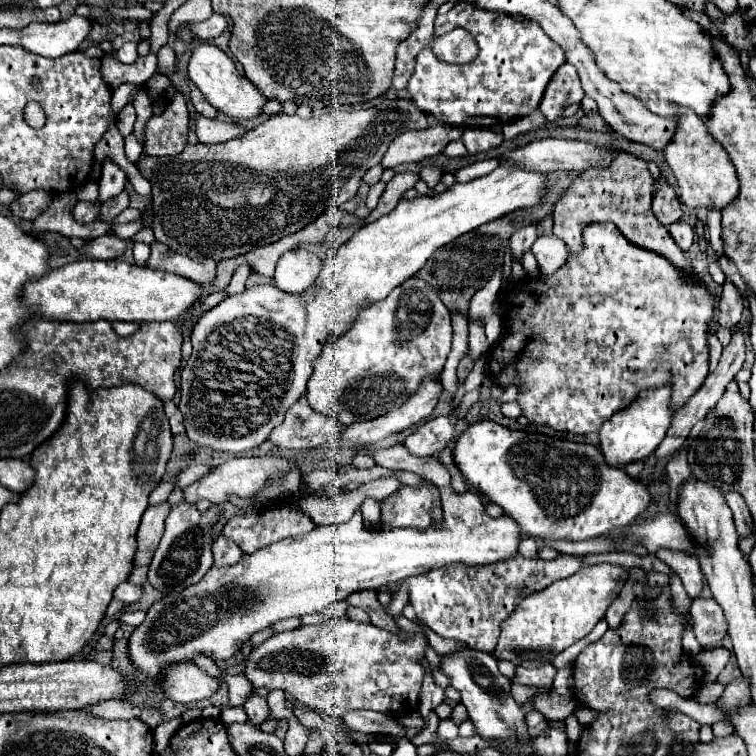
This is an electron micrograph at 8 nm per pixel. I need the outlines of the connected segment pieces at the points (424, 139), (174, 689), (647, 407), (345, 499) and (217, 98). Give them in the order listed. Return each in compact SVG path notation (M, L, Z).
M444 123L422 131L406 131L390 143L386 151L386 169L396 167L400 163L422 161L426 157L440 155L446 149L446 145L450 141L460 139L462 133L462 127L450 127Z
M176 663L174 667L166 667L160 689L168 699L188 705L210 699L220 689L220 683L196 663Z
M656 387L640 391L630 407L624 407L622 411L614 413L612 419L608 419L600 429L600 449L610 465L626 465L640 459L646 459L650 453L656 451L660 441L664 439L670 423L672 423L672 409L670 409L670 393L672 387Z
M356 489L340 497L318 497L318 495L302 495L298 499L300 507L314 519L316 525L330 525L330 523L346 523L358 505L362 505L366 495Z
M198 43L194 45L190 63L188 63L188 75L192 83L202 91L206 101L216 107L220 113L232 117L232 119L256 119L262 115L262 107L266 103L266 97L254 83L250 83L244 75L240 75L232 63L232 59L210 43Z

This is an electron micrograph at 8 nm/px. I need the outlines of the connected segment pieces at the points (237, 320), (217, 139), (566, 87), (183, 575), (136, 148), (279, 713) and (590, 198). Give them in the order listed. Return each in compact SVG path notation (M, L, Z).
M512 163L500 165L492 173L476 177L468 183L458 183L436 197L400 201L390 213L382 215L370 225L360 227L352 239L336 251L336 255L328 253L322 273L302 295L284 293L274 285L254 285L242 295L226 297L220 305L204 313L192 331L194 351L182 371L182 393L178 403L190 439L200 447L212 447L214 451L230 453L246 453L264 443L270 431L284 421L284 415L294 405L294 401L304 395L306 383L314 371L312 361L322 353L322 347L330 335L342 335L342 331L348 331L362 307L386 299L394 287L416 275L436 249L446 247L460 235L508 213L540 205L546 189L546 173L518 169Z
M202 115L194 117L194 123L196 123L196 133L198 133L200 143L206 143L206 145L222 143L222 141L228 141L228 139L244 133L244 129L238 125L222 123L218 119L206 119Z
M564 63L548 83L548 89L538 109L548 117L548 123L554 123L556 117L562 115L566 105L580 103L582 97L584 97L584 91L580 87L580 79L578 79L578 73L574 71L574 65Z
M178 503L172 507L168 519L166 519L166 531L160 541L160 547L154 553L154 559L150 563L148 581L152 587L156 587L162 593L176 593L184 591L186 587L198 583L206 571L212 567L212 523L218 521L218 507L210 507L204 515L190 507L190 503Z
M130 133L128 137L126 137L126 155L130 157L130 161L138 161L140 159L140 155L142 155L142 143L136 139L136 135L134 133Z
M270 691L266 701L270 705L270 711L272 711L274 719L290 719L292 717L290 709L286 707L286 697L284 697L282 691Z
M620 153L606 169L586 169L572 181L564 197L556 203L552 215L554 235L558 235L566 243L570 253L576 255L576 251L582 251L584 227L588 227L590 223L612 221L630 243L646 251L654 251L664 259L670 259L670 263L674 263L678 271L692 271L682 249L674 243L674 239L670 239L668 229L660 225L652 213L652 183L654 179L646 167L646 161L628 153Z

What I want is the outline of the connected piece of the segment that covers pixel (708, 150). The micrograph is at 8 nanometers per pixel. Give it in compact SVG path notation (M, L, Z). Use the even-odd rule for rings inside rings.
M692 109L680 111L676 121L678 121L678 131L676 131L672 143L664 149L664 153L666 153L666 161L668 161L670 169L674 171L674 177L678 179L682 203L690 209L704 207L704 209L722 211L738 197L738 187L740 187L736 169L734 169L728 153L724 151L722 143L718 143L710 135L706 121L702 117L698 117Z

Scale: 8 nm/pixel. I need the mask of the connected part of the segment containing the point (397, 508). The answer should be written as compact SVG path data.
M436 485L400 487L382 501L382 529L416 527L426 529L442 519L442 503Z

